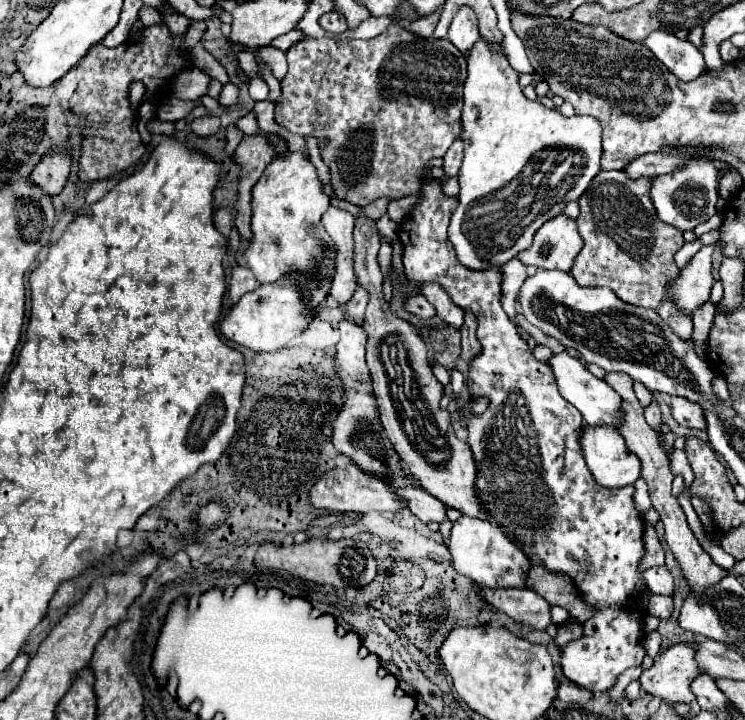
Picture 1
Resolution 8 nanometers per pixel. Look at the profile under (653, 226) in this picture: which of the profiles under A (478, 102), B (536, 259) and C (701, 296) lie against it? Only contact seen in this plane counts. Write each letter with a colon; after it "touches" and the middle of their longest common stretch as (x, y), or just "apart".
A: touches (588, 185)
B: touches (581, 248)
C: touches (671, 282)

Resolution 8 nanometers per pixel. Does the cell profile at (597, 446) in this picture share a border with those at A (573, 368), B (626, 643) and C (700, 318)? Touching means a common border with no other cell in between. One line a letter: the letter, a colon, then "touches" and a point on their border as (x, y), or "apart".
A: touches (602, 425)
B: touches (591, 471)
C: apart

